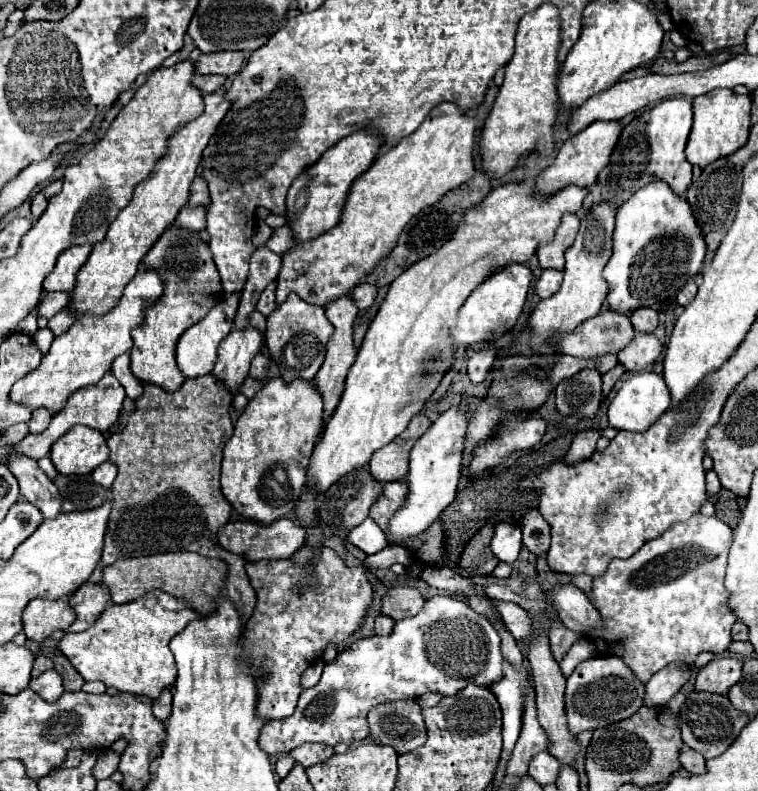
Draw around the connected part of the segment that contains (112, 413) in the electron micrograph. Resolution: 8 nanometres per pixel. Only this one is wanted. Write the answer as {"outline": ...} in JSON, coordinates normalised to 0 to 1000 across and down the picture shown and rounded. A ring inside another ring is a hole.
{"outline":[[[141,470],[128,485],[96,496],[94,503],[88,506],[86,516],[83,516],[78,523],[70,526],[65,541],[62,541],[57,549],[49,549],[49,551],[38,549],[38,551],[33,551],[25,561],[20,561],[20,569],[22,569],[25,574],[33,574],[33,576],[44,579],[44,582],[51,582],[51,579],[62,576],[65,569],[67,569],[67,561],[70,561],[78,551],[83,551],[83,549],[86,549],[94,539],[99,539],[99,536],[112,536],[112,539],[117,539],[117,541],[123,541],[123,544],[141,546],[141,544],[149,539],[149,534],[154,531],[162,506],[165,506],[165,493],[162,493],[162,488],[154,483],[154,478],[152,478],[146,470]]]}

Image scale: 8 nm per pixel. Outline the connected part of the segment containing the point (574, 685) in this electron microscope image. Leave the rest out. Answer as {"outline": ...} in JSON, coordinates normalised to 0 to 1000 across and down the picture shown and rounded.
{"outline":[[[803,827],[777,832],[761,839],[759,850],[748,857],[745,890],[751,923],[756,928],[764,928],[769,923],[785,923],[803,918],[814,910],[825,910],[848,893],[848,880],[851,865],[843,857],[835,857],[835,850],[830,847],[830,842],[825,842],[819,832]]]}

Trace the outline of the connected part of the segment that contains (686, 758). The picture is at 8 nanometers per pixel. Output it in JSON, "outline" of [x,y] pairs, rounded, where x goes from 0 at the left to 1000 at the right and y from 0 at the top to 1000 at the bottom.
{"outline":[[[901,946],[896,961],[898,961],[901,971],[912,979],[927,979],[930,976],[930,958],[922,951],[912,948],[912,946]]]}

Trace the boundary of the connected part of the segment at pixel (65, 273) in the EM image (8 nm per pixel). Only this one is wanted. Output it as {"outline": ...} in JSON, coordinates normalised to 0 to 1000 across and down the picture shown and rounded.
{"outline":[[[109,308],[109,311],[94,311],[91,316],[83,316],[75,326],[75,334],[70,339],[70,344],[59,351],[57,364],[62,369],[88,369],[94,372],[94,367],[99,364],[99,349],[102,341],[115,331],[120,319],[120,311]]]}

